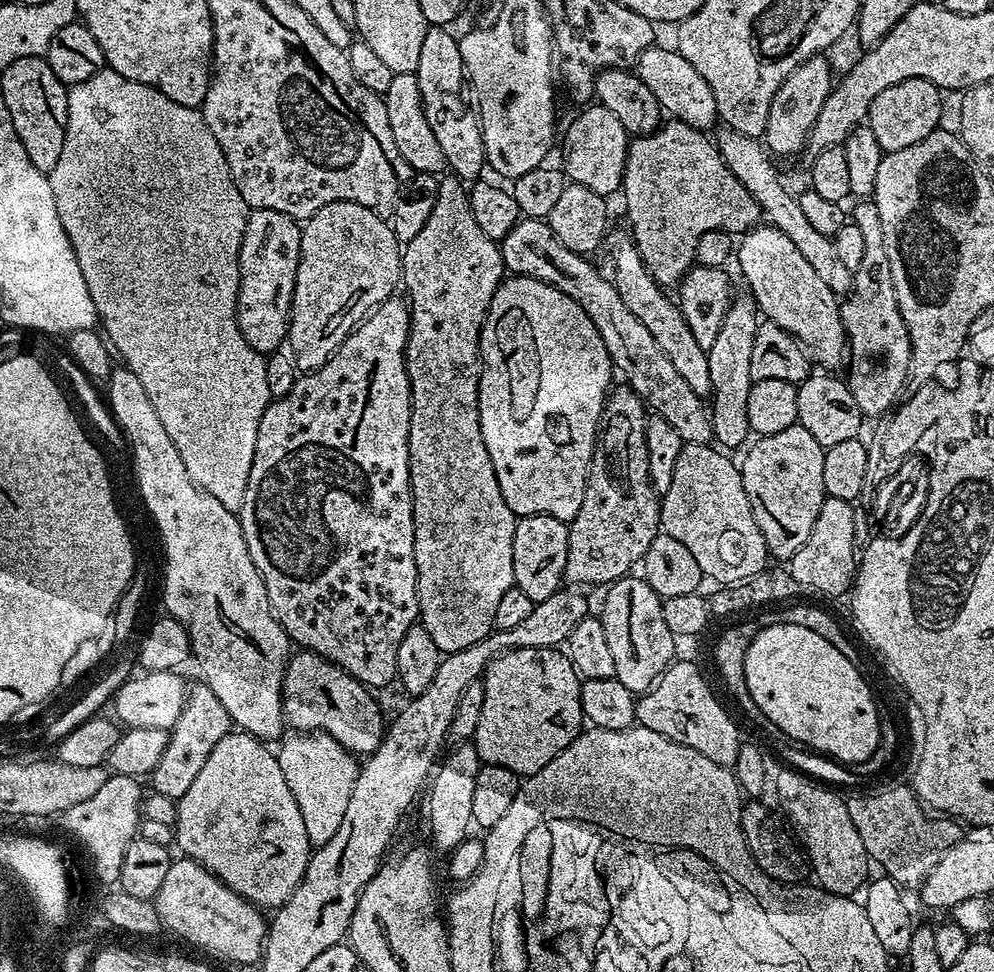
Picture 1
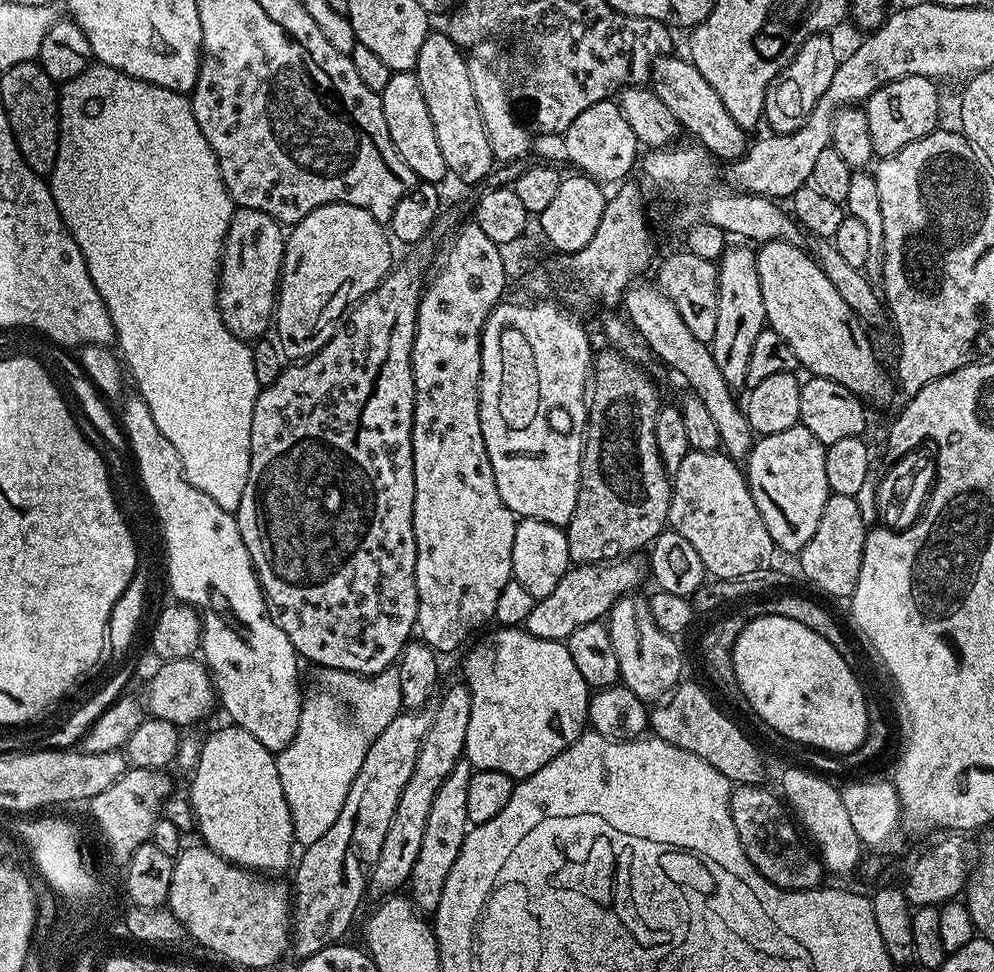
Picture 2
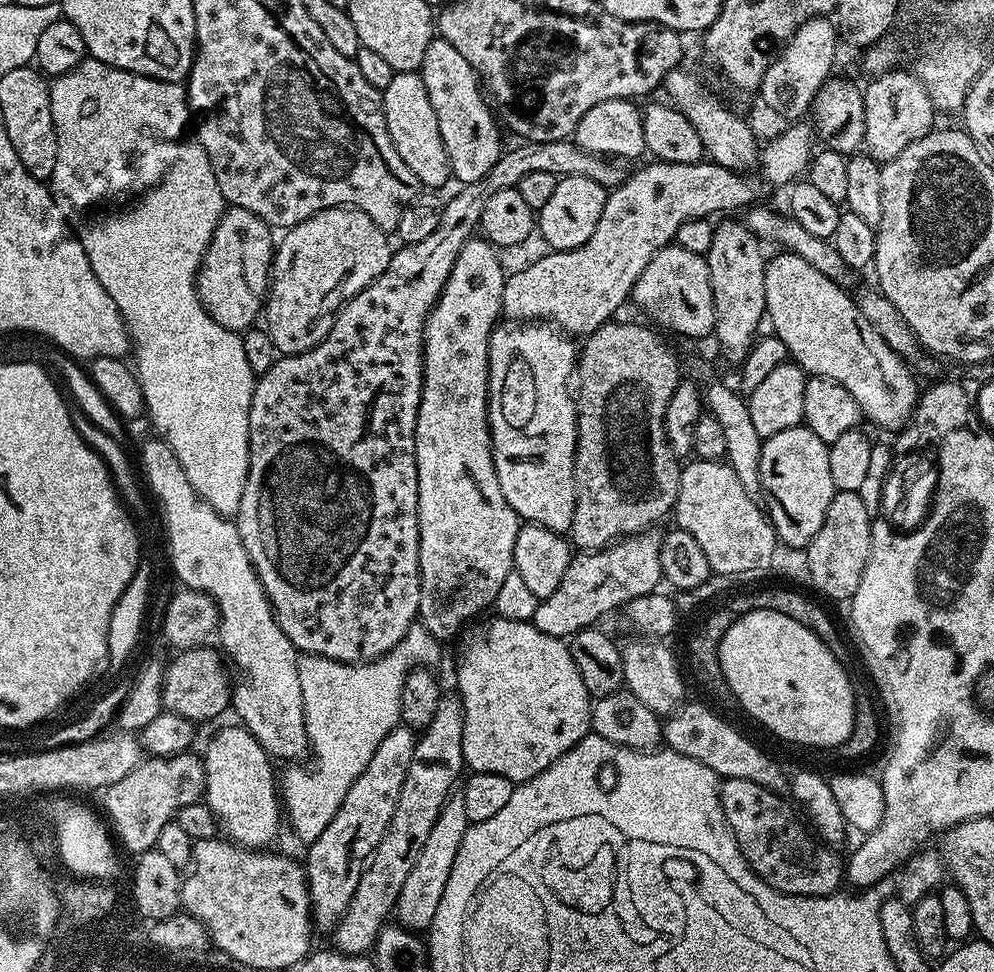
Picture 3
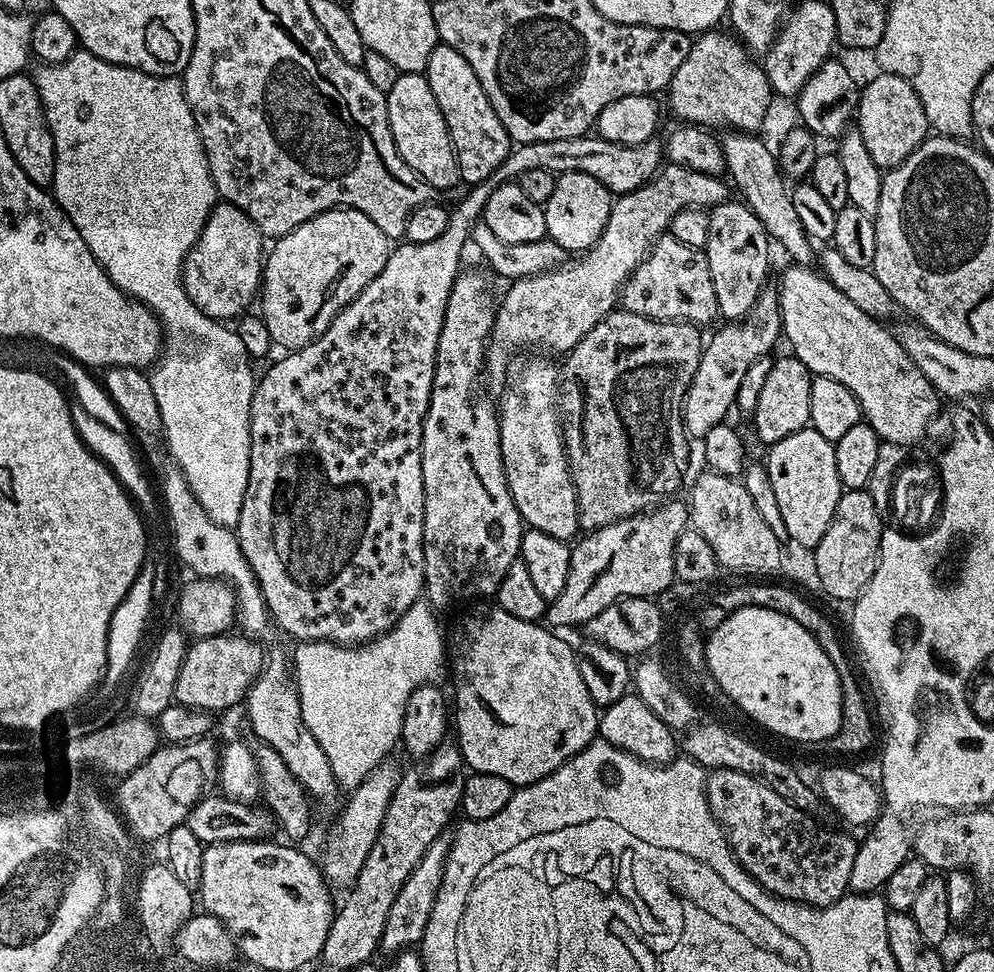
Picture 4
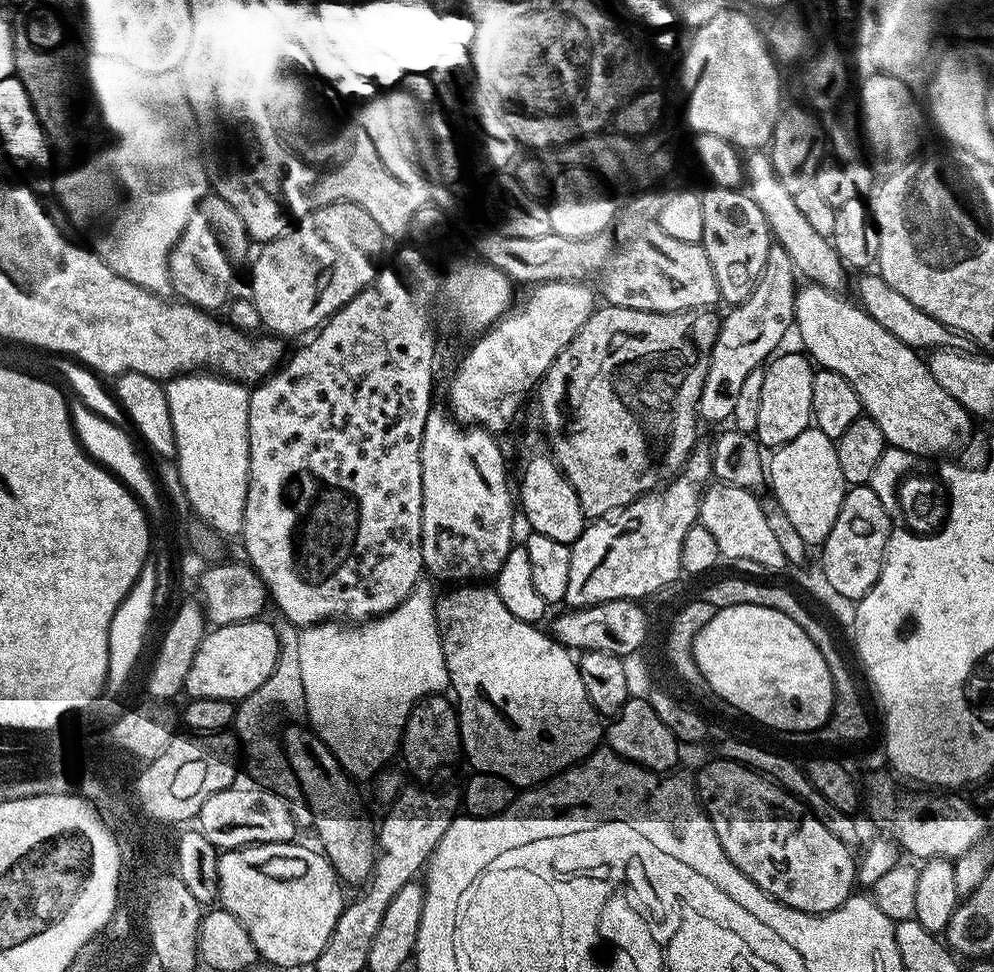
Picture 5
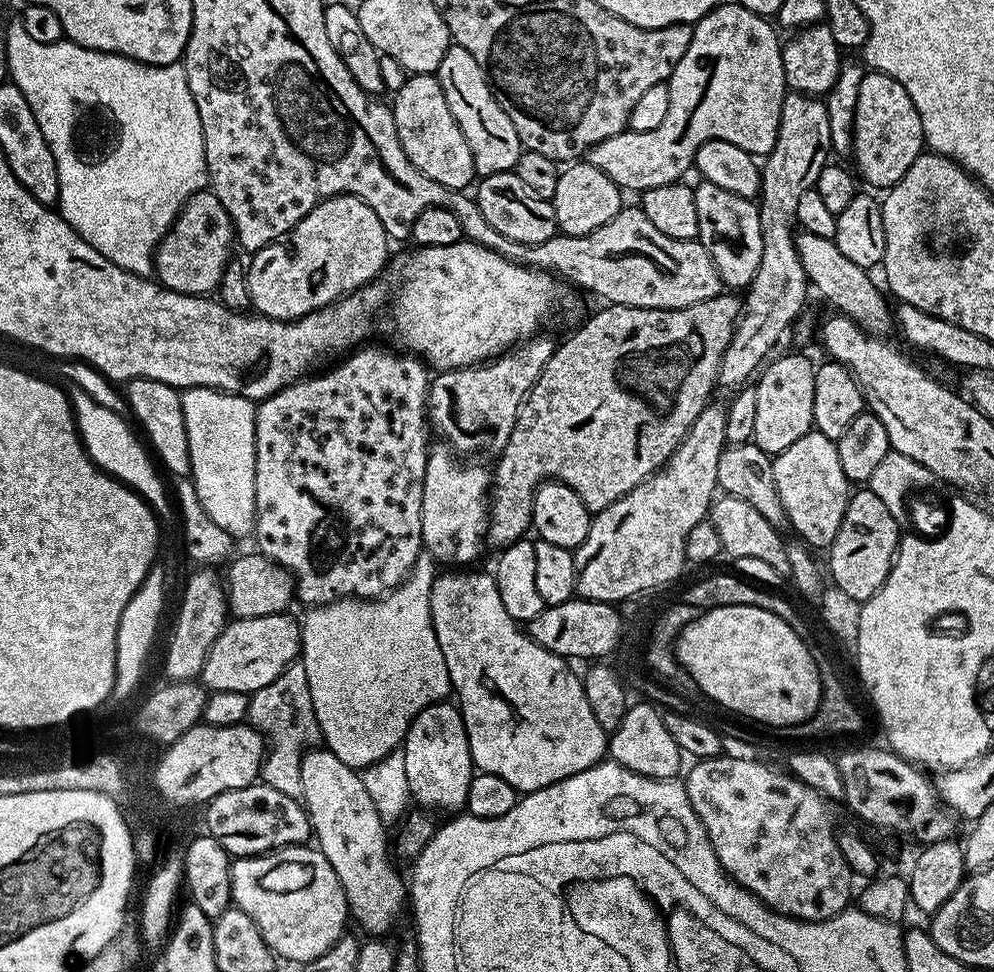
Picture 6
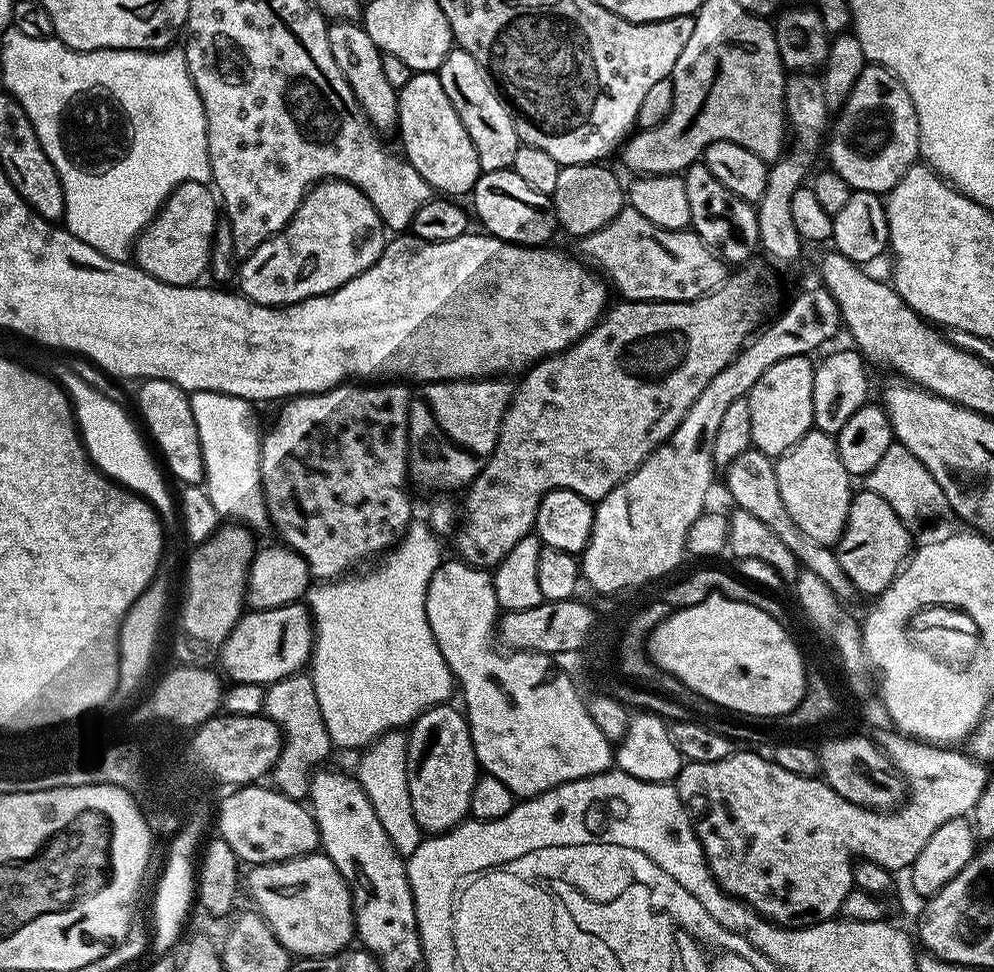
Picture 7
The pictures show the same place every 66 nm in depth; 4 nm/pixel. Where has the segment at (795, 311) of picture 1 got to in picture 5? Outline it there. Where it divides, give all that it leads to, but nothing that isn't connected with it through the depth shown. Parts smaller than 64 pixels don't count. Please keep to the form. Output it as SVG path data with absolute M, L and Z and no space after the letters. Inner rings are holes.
M814 283L804 287L801 287L796 294L794 321L795 331L797 333L800 331L800 340L804 343L803 351L820 368L830 370L834 374L842 374L842 378L846 378L846 382L854 386L863 415L875 422L891 447L910 450L915 456L927 458L936 456L943 450L944 440L971 438L974 423L972 413L966 411L954 398L950 398L950 394L946 394L942 386L938 386L934 374L930 374L927 359L917 349L898 342L898 338L894 338L890 330L878 326L878 322L874 322L874 318L870 318L870 314L866 314L859 303L851 299L843 300L839 291L823 288L821 284Z

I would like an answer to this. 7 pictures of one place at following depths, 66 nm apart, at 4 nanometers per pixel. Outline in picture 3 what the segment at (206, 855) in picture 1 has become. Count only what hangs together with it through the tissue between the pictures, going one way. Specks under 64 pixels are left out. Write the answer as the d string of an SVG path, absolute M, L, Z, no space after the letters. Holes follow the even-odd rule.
M243 726L224 728L202 752L204 762L204 795L222 829L234 844L249 850L264 850L276 836L282 816L278 795L278 776L272 773L273 761L263 746Z

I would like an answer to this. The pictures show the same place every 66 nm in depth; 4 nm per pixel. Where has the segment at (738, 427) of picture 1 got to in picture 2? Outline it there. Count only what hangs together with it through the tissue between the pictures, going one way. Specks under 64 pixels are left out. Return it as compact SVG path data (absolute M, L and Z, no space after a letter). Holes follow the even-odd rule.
M736 242L725 248L716 269L718 323L714 326L714 338L710 347L723 378L731 386L744 384L746 366L750 366L750 350L754 350L754 341L766 327L766 306L762 306L762 286L758 286L756 253L744 244L747 243Z

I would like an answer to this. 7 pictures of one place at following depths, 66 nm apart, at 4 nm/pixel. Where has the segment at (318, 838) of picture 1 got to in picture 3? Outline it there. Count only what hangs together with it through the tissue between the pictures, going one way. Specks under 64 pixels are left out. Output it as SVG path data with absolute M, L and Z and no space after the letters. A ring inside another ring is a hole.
M413 623L412 628L385 656L370 660L367 664L343 664L325 656L301 655L298 660L298 682L302 682L302 702L304 703L304 721L311 759L303 766L292 766L282 776L282 802L286 812L290 814L292 832L304 846L313 844L334 822L334 814L338 814L338 806L342 806L342 798L350 794L350 786L366 770L366 762L374 758L374 750L382 743L382 738L390 734L401 723L400 703L402 702L402 684L406 682L406 674L417 666L436 666L440 660L441 641L430 634L423 624Z

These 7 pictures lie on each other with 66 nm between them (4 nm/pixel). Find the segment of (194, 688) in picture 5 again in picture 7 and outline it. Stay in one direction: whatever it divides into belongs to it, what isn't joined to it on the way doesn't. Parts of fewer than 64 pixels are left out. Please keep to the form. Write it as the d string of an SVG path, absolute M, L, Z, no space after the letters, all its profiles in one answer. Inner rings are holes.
M303 603L278 606L274 610L248 610L220 647L219 671L238 684L269 686L299 673L312 659L313 643L314 621L311 611Z

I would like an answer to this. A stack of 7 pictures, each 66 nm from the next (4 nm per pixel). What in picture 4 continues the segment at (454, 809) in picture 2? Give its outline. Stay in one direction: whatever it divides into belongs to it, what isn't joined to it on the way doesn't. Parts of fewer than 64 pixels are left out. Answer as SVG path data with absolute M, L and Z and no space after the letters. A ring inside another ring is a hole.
M445 830L441 836L434 838L430 846L426 846L426 854L410 870L410 878L398 890L398 898L390 906L390 914L386 918L386 926L382 929L379 951L399 954L415 949L426 934L426 922L430 922L430 910L434 910L434 902L438 898L438 890L442 886L442 874L446 870L446 858L452 849L453 833Z

